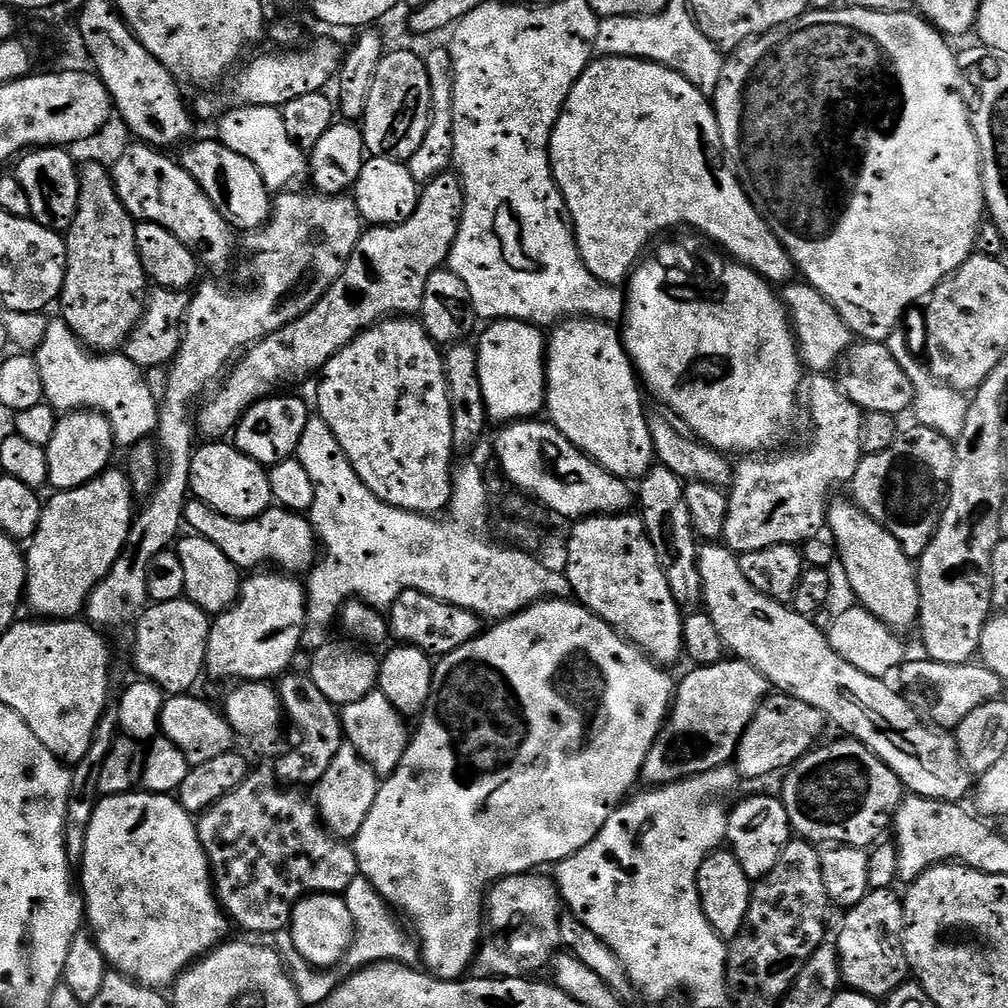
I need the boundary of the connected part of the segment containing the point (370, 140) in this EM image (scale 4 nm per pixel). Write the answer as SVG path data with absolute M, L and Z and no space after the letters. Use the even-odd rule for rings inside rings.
M385 51L378 74L374 74L374 86L370 86L370 98L366 102L362 121L367 155L388 156L392 160L406 162L414 150L422 146L431 116L430 78L426 74L424 56L415 56L412 52Z

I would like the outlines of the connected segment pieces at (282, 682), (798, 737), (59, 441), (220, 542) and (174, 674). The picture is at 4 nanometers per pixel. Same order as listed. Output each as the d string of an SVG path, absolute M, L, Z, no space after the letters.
M296 670L279 677L278 693L280 706L284 710L287 723L292 723L292 749L276 764L275 779L284 786L315 786L326 774L326 766L334 762L342 743L340 713L318 686L314 686L311 675L299 676Z
M783 694L769 695L760 703L760 708L754 714L750 726L740 739L734 755L734 768L741 777L756 780L759 776L768 776L771 772L783 773L801 760L806 753L817 747L820 735L824 732L826 718L814 706L806 706L793 696Z
M77 410L61 415L56 422L54 438L48 443L48 484L56 490L77 488L90 482L109 467L112 460L112 427L100 412Z
M192 498L184 506L184 524L192 527L189 529L195 535L214 542L214 546L218 546L218 550L222 550L222 554L230 558L232 565L241 570L260 570L265 566L275 566L292 574L304 574L318 559L318 541L311 519L298 512L289 512L287 508L273 506L258 518L235 520L226 518L226 514L218 514L218 510L206 506L206 502Z
M187 598L153 603L141 611L135 621L136 668L141 677L147 678L168 694L188 694L205 671L206 646L208 645L209 613Z

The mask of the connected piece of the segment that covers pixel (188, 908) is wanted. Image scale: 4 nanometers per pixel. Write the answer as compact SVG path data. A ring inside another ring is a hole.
M133 790L126 794L103 797L97 803L94 814L90 818L90 826L86 830L86 846L78 864L80 867L80 872L78 868L78 888L82 893L82 911L86 917L87 927L92 927L90 935L95 940L98 950L108 959L109 965L115 971L129 976L132 980L137 980L139 984L144 984L148 988L164 990L175 985L185 968L189 968L200 957L207 956L212 949L219 948L225 943L227 936L224 935L227 934L228 928L230 929L230 921L216 898L212 870L208 867L208 856L205 855L202 842L196 833L196 825L197 821L193 813L186 811L175 795L160 796L156 792Z

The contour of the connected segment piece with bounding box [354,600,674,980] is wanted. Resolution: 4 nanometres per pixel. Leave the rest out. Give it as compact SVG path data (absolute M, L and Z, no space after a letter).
M542 600L538 604L531 604L516 616L510 616L507 620L493 623L489 628L492 628L489 632L488 629L481 631L476 639L466 642L462 646L458 646L458 650L441 656L435 661L432 669L430 698L422 715L419 717L418 723L420 725L414 728L414 731L411 733L406 754L402 754L402 762L392 771L391 776L387 777L381 783L378 794L374 798L374 806L370 806L370 814L366 814L366 822L362 822L362 830L358 830L354 841L356 861L360 864L359 875L363 879L368 880L370 886L374 886L374 890L378 890L378 894L388 903L389 908L400 914L405 912L412 919L413 925L411 924L411 927L414 929L414 932L414 927L416 927L417 933L415 932L415 935L418 937L419 959L420 956L424 959L425 965L423 964L423 967L439 980L458 980L467 973L464 971L471 966L472 959L476 956L476 943L480 940L480 924L482 928L482 917L486 912L486 893L497 880L500 880L504 876L523 876L531 873L533 870L543 869L540 868L543 864L555 866L560 861L570 858L575 852L580 852L600 833L602 826L610 818L612 811L624 803L626 797L633 791L631 788L635 786L636 780L638 784L638 781L641 779L646 758L650 754L652 747L656 745L656 740L660 736L660 732L664 729L664 721L667 720L668 713L674 703L674 680L672 684L671 678L664 673L667 671L657 661L650 659L641 648L636 647L632 641L624 639L605 620L595 616L590 609L585 608L579 602L573 602L572 600Z

